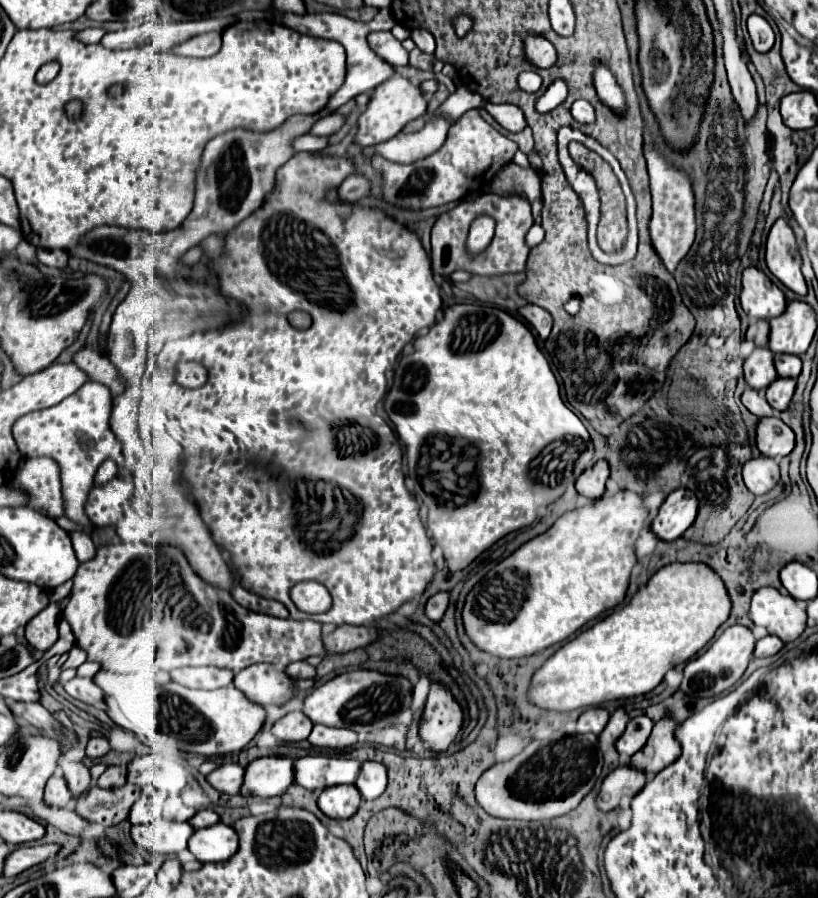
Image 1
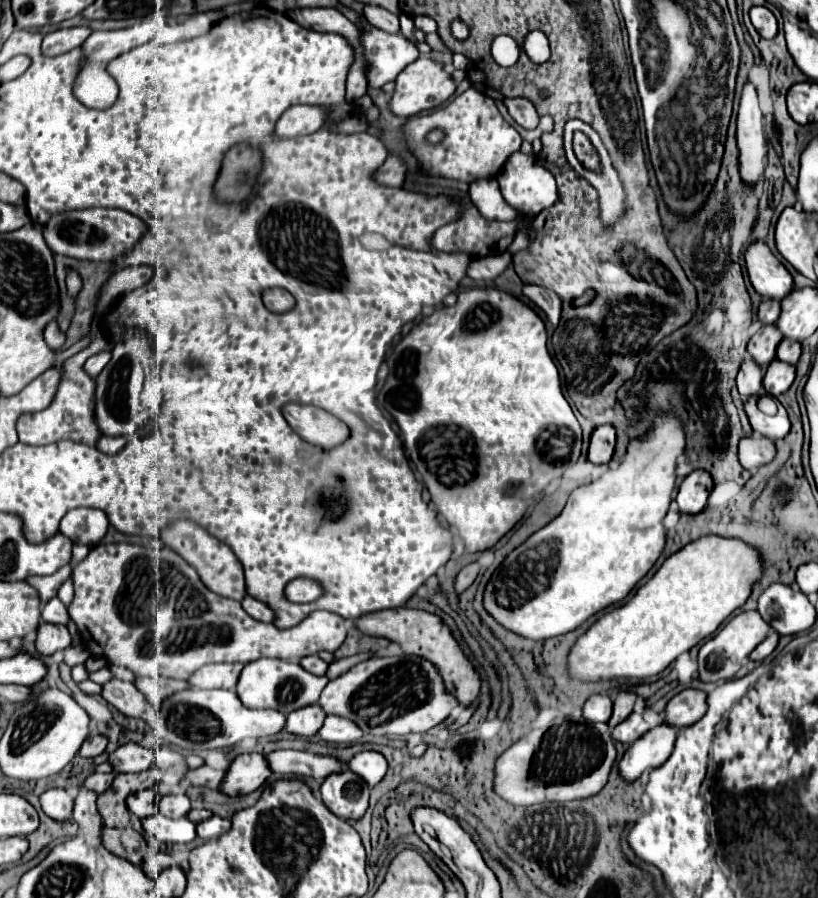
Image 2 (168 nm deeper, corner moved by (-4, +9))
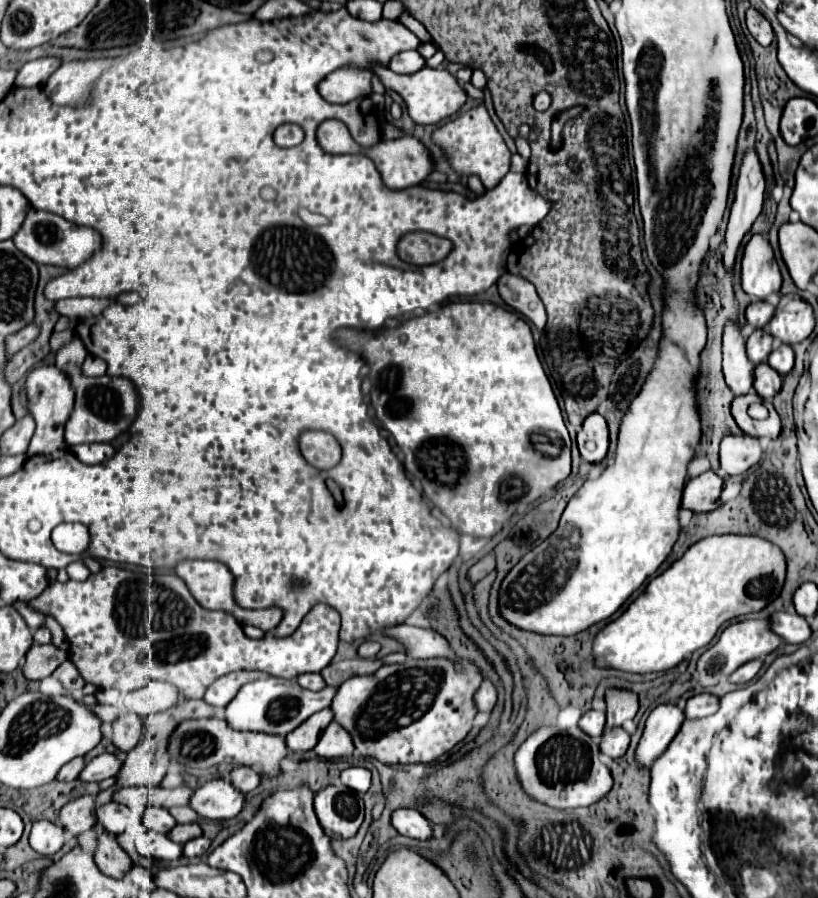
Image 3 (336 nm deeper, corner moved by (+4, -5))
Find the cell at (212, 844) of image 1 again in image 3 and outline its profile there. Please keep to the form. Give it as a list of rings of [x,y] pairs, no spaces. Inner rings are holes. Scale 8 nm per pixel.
[[[196,837],[196,839],[192,839],[192,841],[188,841],[188,843],[184,843],[184,855],[186,857],[198,857],[198,855],[204,855],[208,849],[210,849],[210,839],[208,837]]]

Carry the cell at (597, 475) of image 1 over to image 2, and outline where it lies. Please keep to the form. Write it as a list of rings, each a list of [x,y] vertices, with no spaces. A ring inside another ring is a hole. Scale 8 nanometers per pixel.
[[[598,425],[592,435],[590,435],[590,449],[588,449],[588,459],[592,463],[608,463],[614,453],[614,443],[616,443],[616,429],[614,425]]]

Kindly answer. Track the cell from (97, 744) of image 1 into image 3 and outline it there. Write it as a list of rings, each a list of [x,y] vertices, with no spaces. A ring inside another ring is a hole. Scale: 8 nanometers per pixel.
[[[78,757],[78,759],[72,759],[70,763],[66,763],[64,767],[62,767],[62,771],[58,773],[58,779],[60,781],[74,781],[74,779],[78,779],[78,775],[82,773],[82,769],[84,769],[84,757]]]

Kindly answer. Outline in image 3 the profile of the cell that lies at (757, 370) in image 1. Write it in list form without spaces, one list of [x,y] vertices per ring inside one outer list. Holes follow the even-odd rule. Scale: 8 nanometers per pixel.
[[[756,329],[756,331],[748,337],[748,341],[746,341],[748,359],[750,359],[754,365],[766,363],[770,351],[772,351],[772,335],[770,335],[766,329]]]

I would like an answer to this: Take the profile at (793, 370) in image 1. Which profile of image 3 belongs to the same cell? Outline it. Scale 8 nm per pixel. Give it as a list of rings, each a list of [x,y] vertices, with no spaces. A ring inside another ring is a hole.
[[[780,345],[776,347],[772,353],[770,353],[770,359],[768,359],[768,365],[772,369],[776,369],[780,375],[786,375],[792,371],[794,367],[794,351],[786,345]]]

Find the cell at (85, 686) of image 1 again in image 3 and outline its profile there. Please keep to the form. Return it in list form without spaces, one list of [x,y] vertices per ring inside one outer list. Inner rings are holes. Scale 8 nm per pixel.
[[[126,711],[124,715],[120,715],[112,723],[112,729],[114,729],[114,735],[112,735],[114,745],[126,753],[142,741],[142,719],[132,711]]]

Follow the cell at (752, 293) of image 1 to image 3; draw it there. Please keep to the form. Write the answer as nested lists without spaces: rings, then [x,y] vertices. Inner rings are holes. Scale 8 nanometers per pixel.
[[[754,235],[742,255],[742,289],[754,299],[766,301],[768,295],[780,291],[780,285],[782,275],[768,241],[762,235]]]

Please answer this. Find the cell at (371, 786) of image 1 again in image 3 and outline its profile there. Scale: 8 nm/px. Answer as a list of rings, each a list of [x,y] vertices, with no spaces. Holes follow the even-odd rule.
[[[348,767],[348,769],[344,769],[342,775],[340,775],[342,783],[344,783],[346,787],[358,791],[358,793],[366,793],[366,791],[370,789],[370,783],[372,783],[370,777],[372,777],[370,771],[364,769],[364,767]]]

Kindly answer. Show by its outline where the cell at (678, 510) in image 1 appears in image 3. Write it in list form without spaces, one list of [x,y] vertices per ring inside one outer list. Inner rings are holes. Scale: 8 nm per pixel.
[[[706,471],[690,479],[684,487],[682,509],[690,509],[692,513],[714,511],[720,505],[720,489],[722,479],[714,471]]]

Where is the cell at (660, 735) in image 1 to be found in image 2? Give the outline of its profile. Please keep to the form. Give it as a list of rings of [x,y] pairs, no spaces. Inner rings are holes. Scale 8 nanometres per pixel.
[[[684,689],[666,705],[664,723],[680,729],[696,723],[706,715],[706,693],[700,689]]]

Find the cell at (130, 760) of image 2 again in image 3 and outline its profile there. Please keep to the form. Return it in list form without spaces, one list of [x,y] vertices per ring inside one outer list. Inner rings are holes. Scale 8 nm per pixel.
[[[102,753],[102,755],[98,755],[96,759],[92,759],[84,767],[80,779],[82,781],[96,781],[96,783],[100,783],[100,781],[104,781],[108,777],[118,777],[120,769],[122,769],[122,761],[116,755]]]

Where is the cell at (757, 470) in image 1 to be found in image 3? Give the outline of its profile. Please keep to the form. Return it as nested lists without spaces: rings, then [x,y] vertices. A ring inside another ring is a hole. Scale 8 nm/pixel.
[[[730,435],[730,437],[722,439],[722,443],[720,443],[720,467],[728,475],[742,475],[750,467],[760,463],[760,459],[762,459],[762,447],[760,447],[758,439],[750,439],[748,435],[740,435],[740,437]]]

